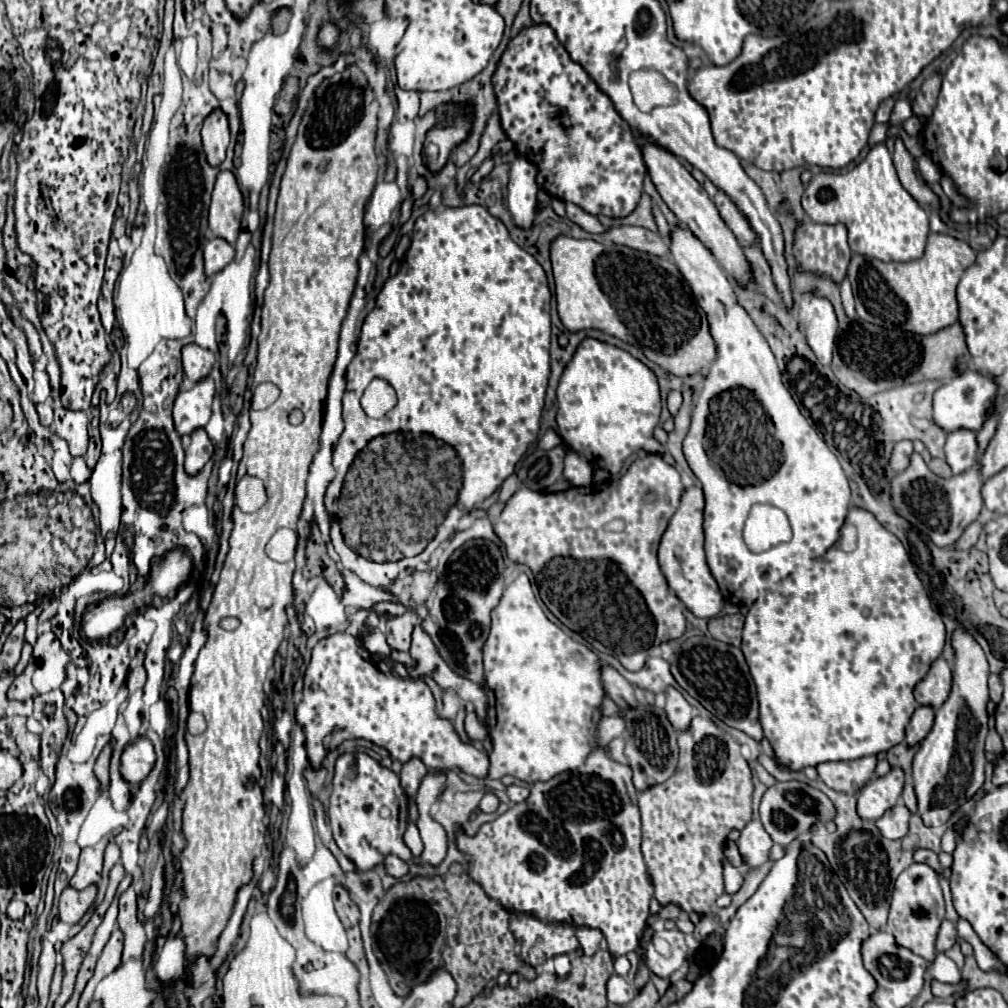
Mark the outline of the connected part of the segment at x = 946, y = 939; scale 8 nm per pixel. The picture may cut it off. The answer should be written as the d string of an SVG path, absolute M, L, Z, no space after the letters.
M944 920L940 924L940 930L938 930L938 938L936 938L936 950L938 952L946 952L952 948L952 944L956 942L958 934L956 934L956 926L948 920Z

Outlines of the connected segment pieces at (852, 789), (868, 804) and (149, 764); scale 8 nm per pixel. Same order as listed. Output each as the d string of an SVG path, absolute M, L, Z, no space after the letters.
M864 756L858 760L822 762L816 766L816 772L826 786L838 792L856 794L874 776L874 768L876 768L876 756Z
M892 768L886 776L872 780L858 794L858 816L864 820L878 820L888 808L892 808L904 788L904 772Z
M138 736L136 742L124 748L120 758L120 772L126 782L140 784L148 776L150 768L154 768L154 760L156 754L152 742L146 736Z

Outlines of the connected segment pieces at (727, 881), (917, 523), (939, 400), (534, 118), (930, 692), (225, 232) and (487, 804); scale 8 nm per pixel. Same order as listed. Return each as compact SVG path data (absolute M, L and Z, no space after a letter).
M728 860L724 862L724 890L732 896L732 894L736 894L738 890L740 890L740 886L742 886L742 874L740 874L740 870L736 870Z
M914 452L910 456L910 464L906 470L898 472L890 480L890 504L898 516L908 520L918 532L928 536L934 544L952 548L958 536L964 532L968 524L978 520L982 510L982 476L980 476L980 460L976 458L976 464L958 476L940 478L936 476L924 462L924 458Z
M966 368L962 374L958 374L956 378L952 378L950 382L942 384L936 392L934 392L934 400L932 400L932 420L934 424L944 430L946 434L954 432L954 430L972 430L978 432L984 424L984 420L988 418L988 414L994 410L994 400L996 400L996 382L992 376L982 374L978 370L970 370Z
M532 24L510 38L492 76L492 86L498 100L502 130L506 138L514 142L518 156L538 166L536 182L542 190L550 192L554 198L580 206L592 216L604 214L610 218L624 218L634 212L646 176L646 166L642 164L642 156L638 156L638 140L634 140L634 132L628 122L618 116L610 98L570 60L548 24Z
M938 658L932 662L926 678L916 684L914 698L922 706L938 708L946 702L946 696L950 694L950 684L952 684L950 664L944 658Z
M220 170L216 176L208 214L208 226L214 232L214 236L234 244L240 232L242 210L244 210L244 198L236 184L234 174L230 170Z
M486 792L484 798L482 798L482 802L480 802L480 810L482 810L482 812L496 812L498 804L500 804L498 796L496 796L494 792Z

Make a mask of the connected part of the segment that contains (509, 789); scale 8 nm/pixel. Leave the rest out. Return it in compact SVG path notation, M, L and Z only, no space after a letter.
M510 784L510 786L506 786L506 794L508 794L508 798L510 798L512 802L522 802L522 800L526 800L526 798L528 798L530 790L528 790L526 786Z

